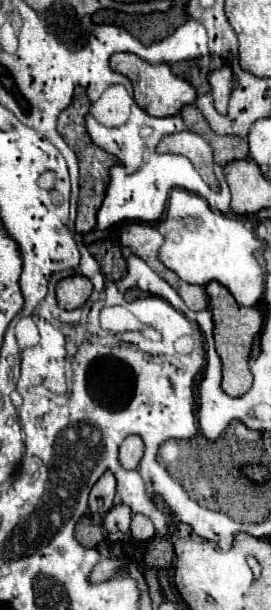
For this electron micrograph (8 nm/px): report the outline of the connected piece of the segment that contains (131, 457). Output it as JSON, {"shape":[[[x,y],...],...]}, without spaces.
{"shape":[[[131,434],[123,440],[121,448],[119,448],[119,462],[123,468],[127,470],[135,470],[143,458],[143,452],[145,452],[145,446],[143,446],[143,440],[137,436],[137,434]]]}

